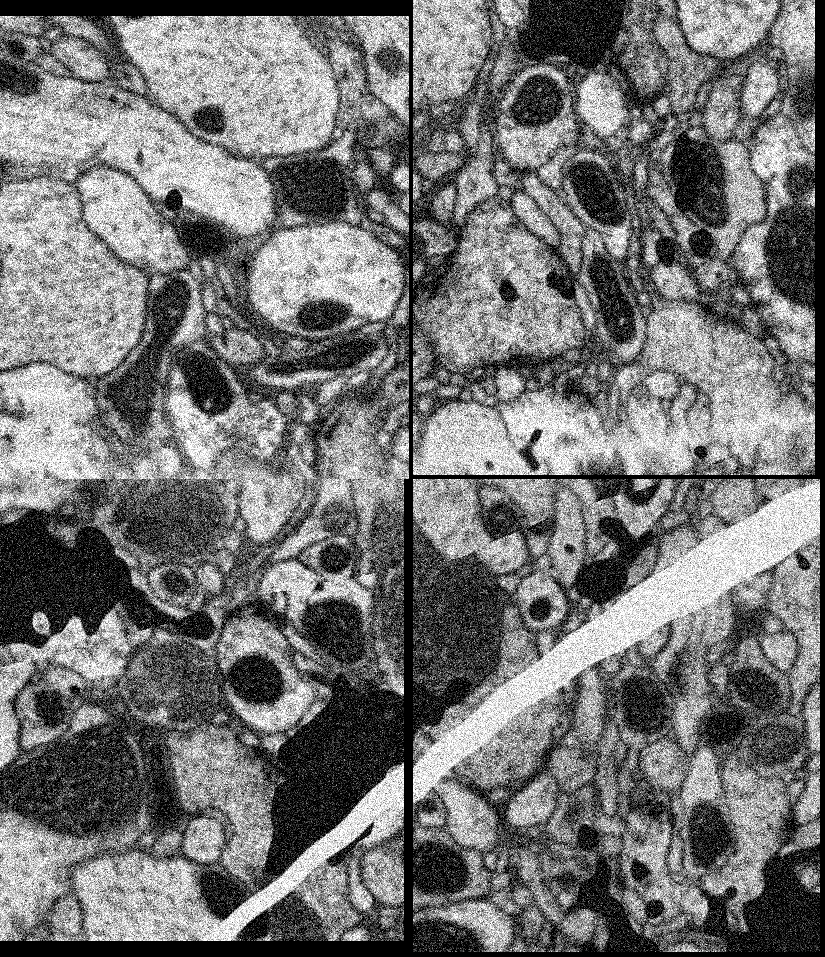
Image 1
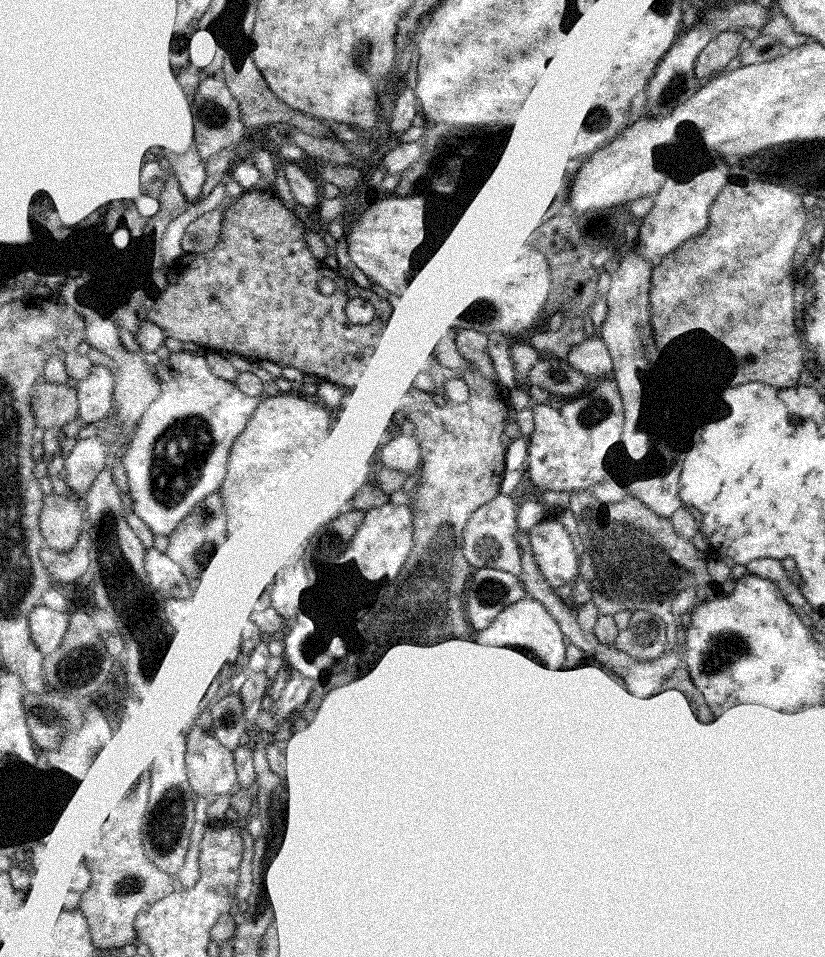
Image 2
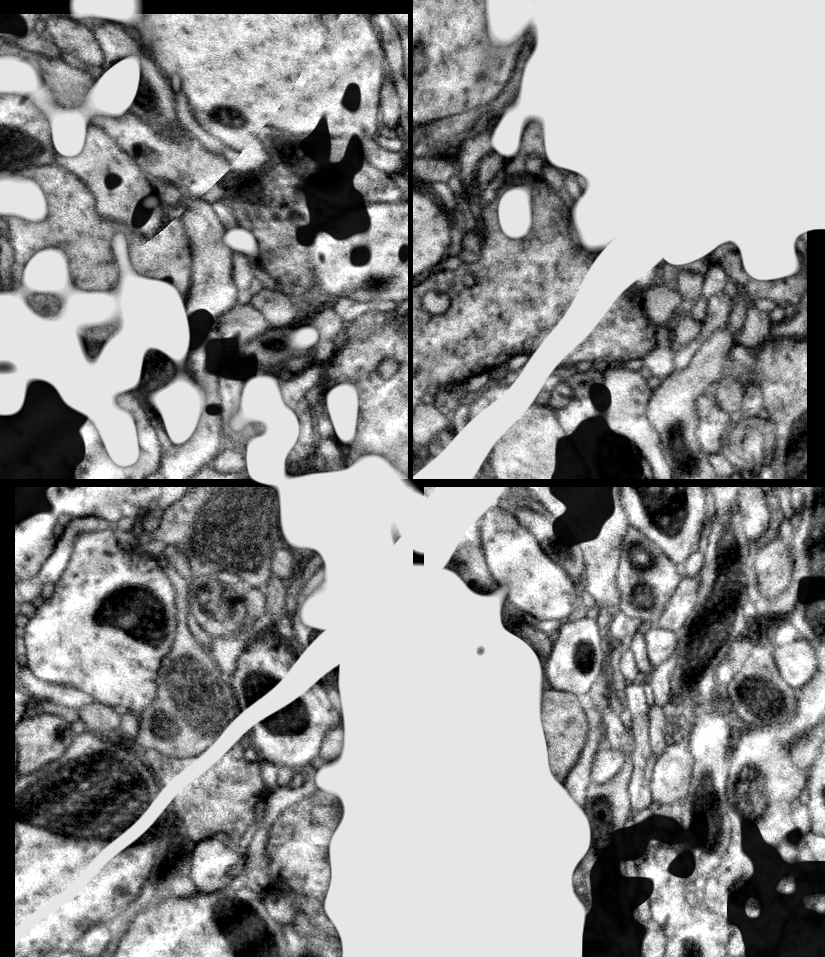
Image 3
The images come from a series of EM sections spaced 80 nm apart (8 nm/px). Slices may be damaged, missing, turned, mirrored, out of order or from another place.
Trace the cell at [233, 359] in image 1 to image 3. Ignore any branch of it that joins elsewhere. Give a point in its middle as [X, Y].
[243, 322]

